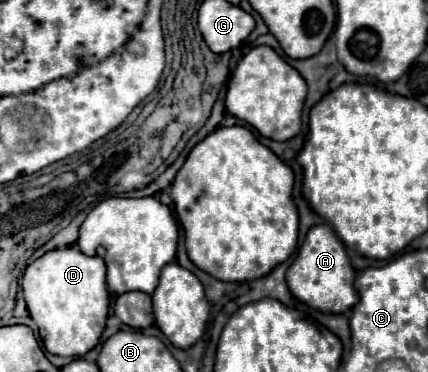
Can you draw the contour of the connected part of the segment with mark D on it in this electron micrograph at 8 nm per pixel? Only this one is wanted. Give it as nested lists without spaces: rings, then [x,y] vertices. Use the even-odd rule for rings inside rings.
[[[76,246],[50,250],[26,268],[22,288],[28,312],[38,324],[42,344],[50,354],[84,356],[98,344],[110,304],[104,258],[84,256]]]

